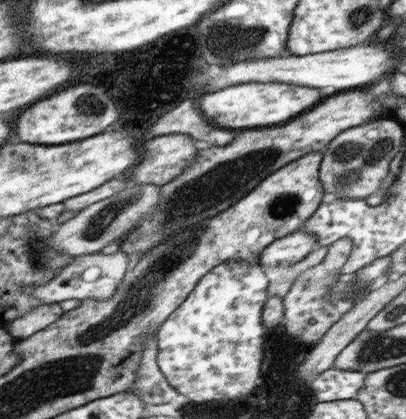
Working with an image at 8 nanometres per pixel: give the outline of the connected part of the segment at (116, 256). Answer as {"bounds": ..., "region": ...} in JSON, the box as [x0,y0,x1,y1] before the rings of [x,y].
{"bounds":[22,251,126,304],"region":[[[122,251],[111,254],[99,252],[74,257],[56,276],[52,276],[48,283],[42,286],[22,286],[24,293],[30,293],[32,298],[42,301],[42,304],[59,303],[62,300],[94,299],[104,301],[114,295],[118,283],[122,282],[126,270],[126,255]]]}

